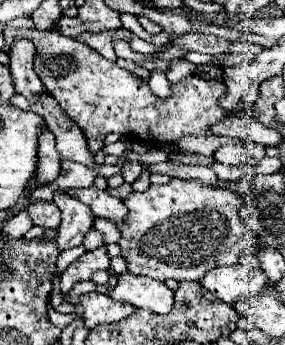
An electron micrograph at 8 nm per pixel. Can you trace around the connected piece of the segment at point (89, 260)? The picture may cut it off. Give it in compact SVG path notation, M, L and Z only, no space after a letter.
M97 247L95 251L85 251L75 263L67 267L67 271L61 275L61 293L67 295L75 283L91 279L91 275L99 269L109 269L109 257L105 247Z

